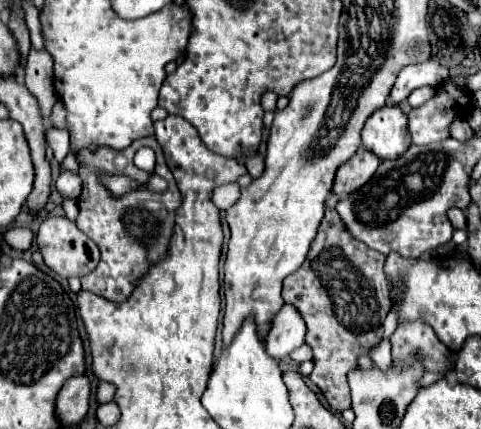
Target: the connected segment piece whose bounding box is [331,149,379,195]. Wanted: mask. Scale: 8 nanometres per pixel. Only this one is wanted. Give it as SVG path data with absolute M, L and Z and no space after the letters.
M359 149L345 165L341 165L341 169L337 169L337 181L333 181L331 191L335 195L349 195L361 189L361 185L365 185L373 177L377 165L379 165L377 157L373 157L365 149Z

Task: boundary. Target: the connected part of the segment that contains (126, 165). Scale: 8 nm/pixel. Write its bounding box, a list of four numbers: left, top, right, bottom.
[75,137,181,301]

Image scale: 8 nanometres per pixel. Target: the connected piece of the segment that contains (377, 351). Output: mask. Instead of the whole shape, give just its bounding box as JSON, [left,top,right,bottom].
[369,339,391,371]

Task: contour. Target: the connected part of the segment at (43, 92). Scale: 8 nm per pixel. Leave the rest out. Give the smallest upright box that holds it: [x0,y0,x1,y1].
[25,51,55,119]

